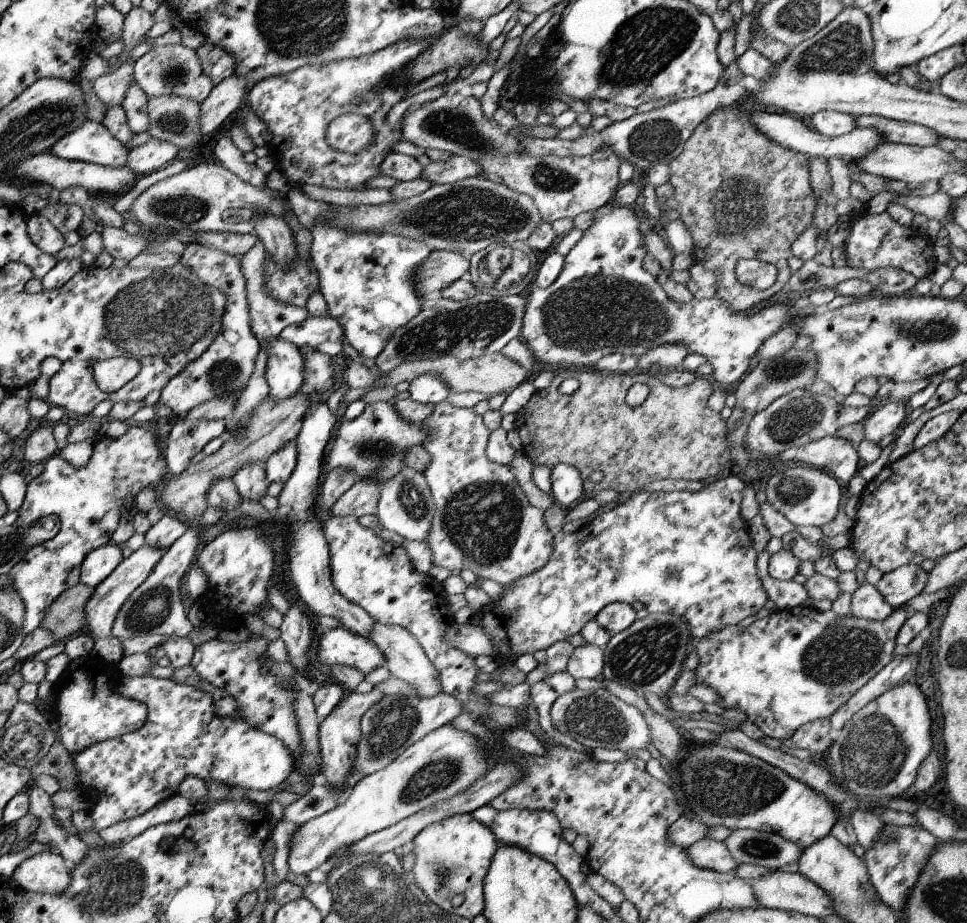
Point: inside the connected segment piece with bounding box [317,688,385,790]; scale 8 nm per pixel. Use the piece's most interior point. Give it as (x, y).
(339, 732)

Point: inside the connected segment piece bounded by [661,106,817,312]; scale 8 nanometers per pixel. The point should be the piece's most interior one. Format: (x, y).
(741, 196)

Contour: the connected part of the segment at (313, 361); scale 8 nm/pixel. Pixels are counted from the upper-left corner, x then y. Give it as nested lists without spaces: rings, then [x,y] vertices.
[[[299,348],[303,358],[303,384],[299,386],[297,394],[311,396],[311,404],[305,410],[301,430],[297,434],[297,462],[277,496],[277,510],[273,512],[273,522],[277,530],[277,542],[285,558],[285,566],[289,578],[293,582],[293,590],[299,598],[299,604],[313,616],[329,616],[339,622],[339,628],[349,630],[351,634],[363,636],[369,640],[369,632],[373,620],[353,602],[343,598],[331,584],[331,570],[329,570],[329,546],[323,536],[323,528],[315,520],[315,500],[321,494],[321,480],[323,480],[323,460],[333,438],[333,430],[337,428],[339,420],[327,408],[327,398],[333,394],[333,366],[327,354],[315,352],[315,348]]]

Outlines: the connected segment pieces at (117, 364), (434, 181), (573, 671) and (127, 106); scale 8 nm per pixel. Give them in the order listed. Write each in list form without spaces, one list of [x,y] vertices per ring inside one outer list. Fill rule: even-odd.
[[[111,358],[103,362],[95,362],[93,366],[93,382],[103,394],[117,392],[121,386],[125,386],[129,380],[133,380],[141,364],[131,358]]]
[[[451,156],[445,162],[429,162],[421,170],[421,178],[431,182],[431,186],[455,184],[465,178],[475,178],[481,174],[481,166],[465,156]]]
[[[585,644],[577,646],[567,660],[567,672],[577,678],[597,678],[603,672],[603,648]]]
[[[131,82],[125,90],[125,98],[121,100],[121,110],[125,112],[125,122],[131,130],[131,134],[143,134],[149,132],[149,118],[147,118],[147,96],[137,88],[135,82]]]

